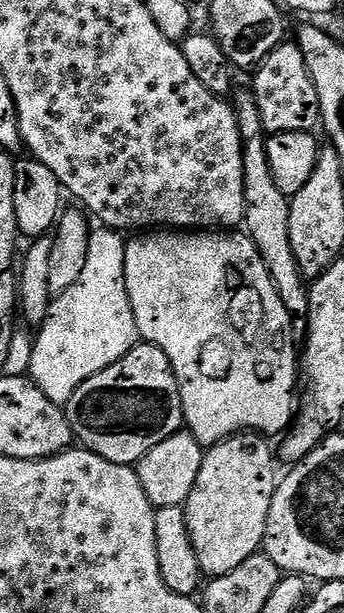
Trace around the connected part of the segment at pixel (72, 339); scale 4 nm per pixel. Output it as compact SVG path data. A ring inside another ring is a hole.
M100 226L92 230L89 237L89 253L85 257L85 269L81 277L65 289L65 293L54 296L51 300L51 308L43 326L38 328L35 339L35 348L31 351L31 372L29 378L36 383L49 397L49 401L65 405L69 397L82 383L89 381L97 373L109 369L125 353L129 353L135 347L139 339L137 321L133 317L133 309L129 305L129 293L125 289L125 249L127 243L120 232L112 231L110 227Z

